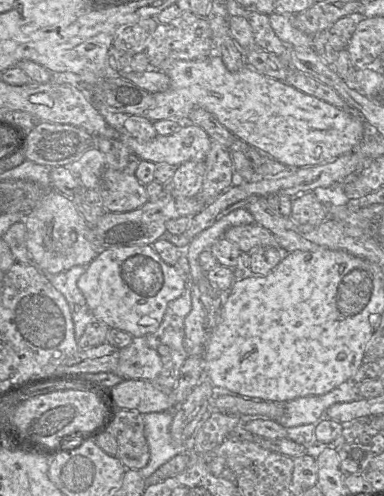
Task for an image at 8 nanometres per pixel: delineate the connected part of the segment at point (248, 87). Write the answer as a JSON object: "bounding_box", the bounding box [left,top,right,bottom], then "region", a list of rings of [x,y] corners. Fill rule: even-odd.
{"bounding_box":[145,53,366,168],"region":[[[213,53],[205,58],[198,59],[198,60],[175,61],[174,63],[171,63],[170,65],[166,66],[163,72],[165,72],[169,76],[170,86],[164,92],[153,94],[154,95],[153,107],[151,107],[145,113],[145,117],[147,117],[148,119],[150,119],[153,122],[161,121],[165,119],[187,120],[188,121],[188,116],[193,109],[203,108],[206,111],[208,111],[209,113],[211,113],[212,115],[214,115],[216,119],[224,127],[226,127],[231,133],[233,133],[236,137],[238,137],[245,143],[255,147],[256,149],[266,153],[267,155],[277,160],[278,162],[284,164],[288,168],[304,168],[304,167],[310,167],[310,166],[324,165],[324,164],[333,162],[340,156],[351,152],[358,145],[358,143],[361,141],[361,139],[364,136],[366,124],[361,117],[352,115],[314,96],[305,94],[297,90],[293,86],[287,84],[284,81],[280,81],[280,80],[276,80],[271,77],[267,77],[257,72],[256,70],[252,69],[248,65],[245,65],[243,68],[241,68],[237,72],[230,72],[226,68],[222,58],[216,53]]]}

